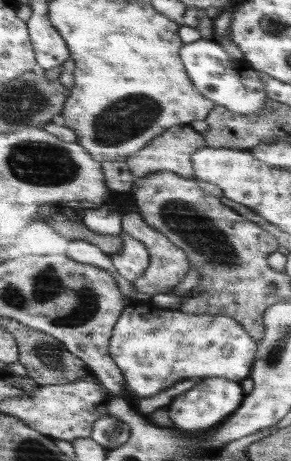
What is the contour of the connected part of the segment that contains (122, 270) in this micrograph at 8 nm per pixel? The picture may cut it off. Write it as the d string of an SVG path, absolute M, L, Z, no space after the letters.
M121 230L122 247L109 255L116 274L130 281L135 281L149 266L148 249L144 243Z

